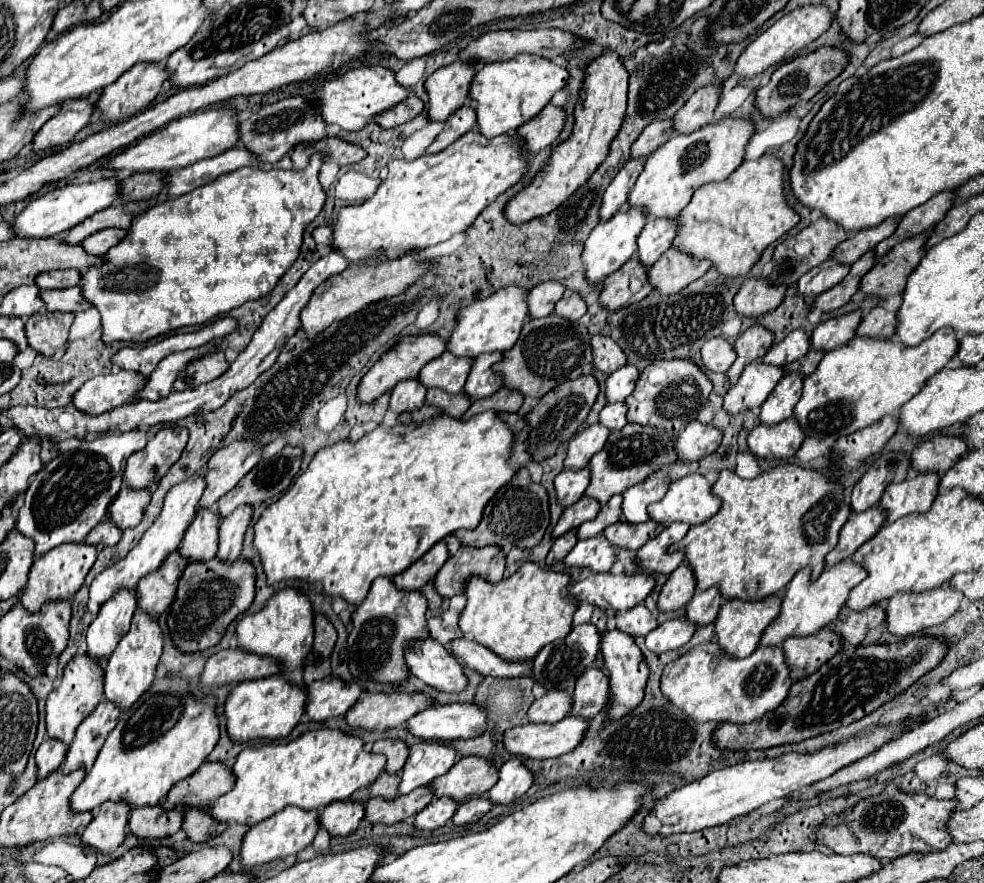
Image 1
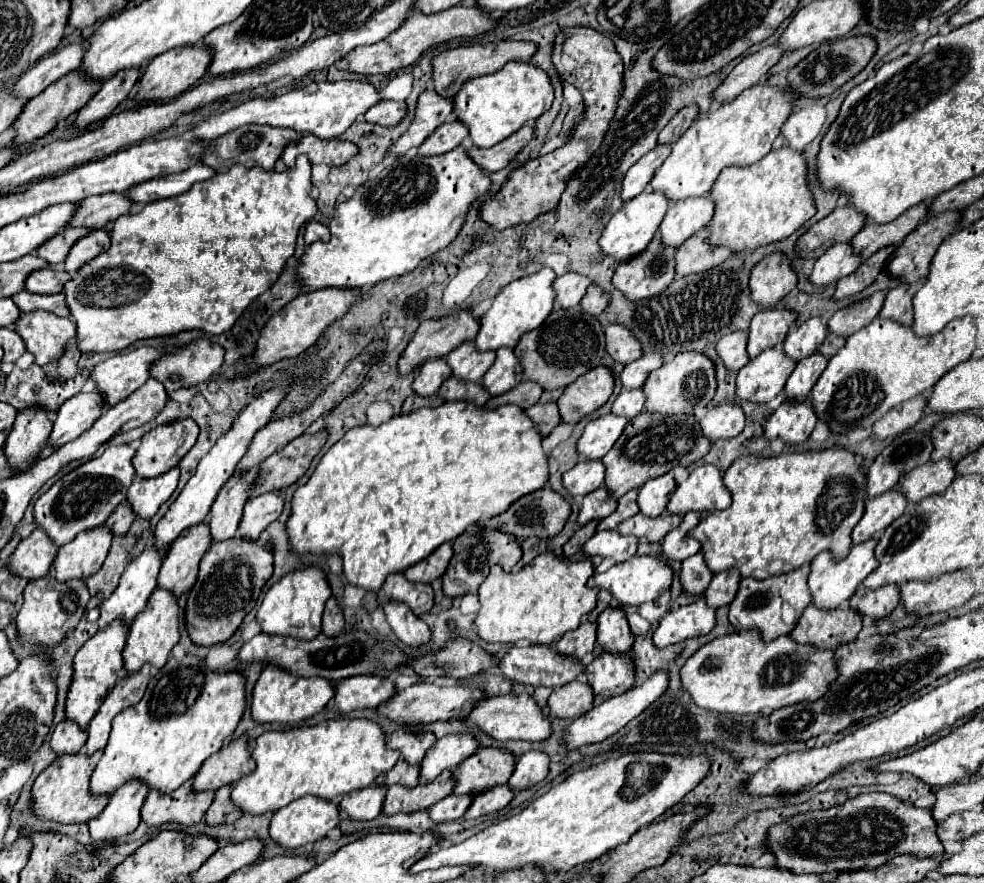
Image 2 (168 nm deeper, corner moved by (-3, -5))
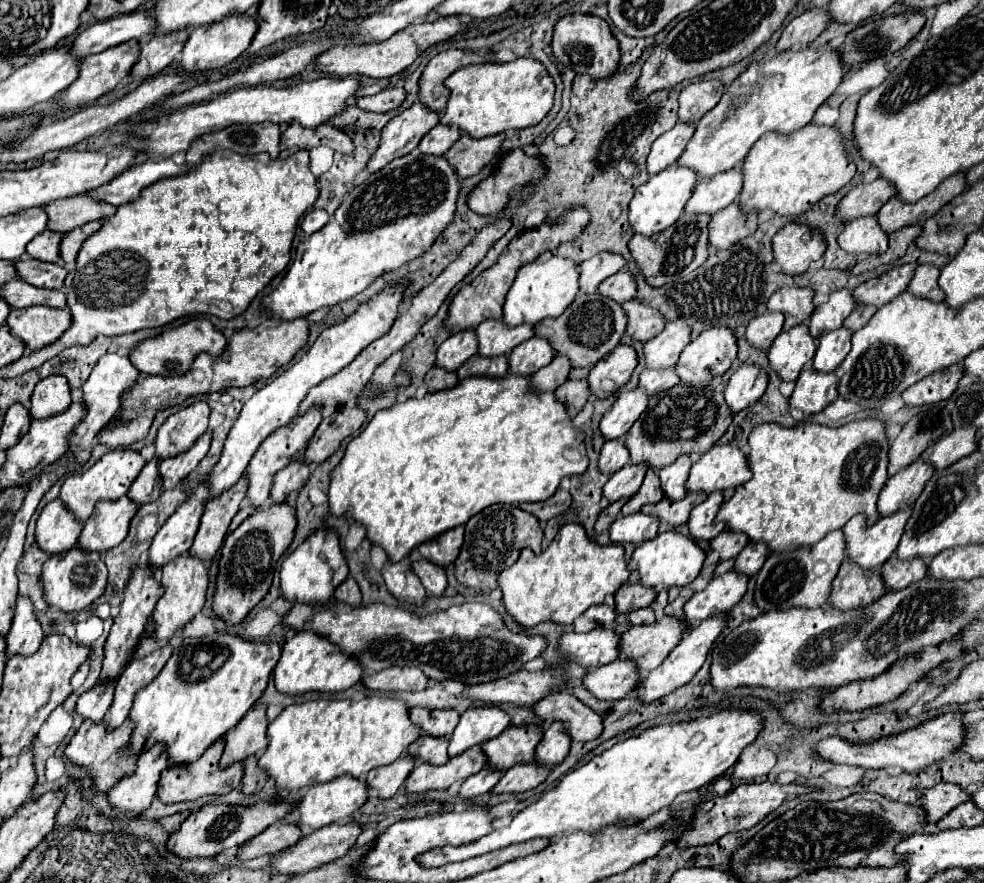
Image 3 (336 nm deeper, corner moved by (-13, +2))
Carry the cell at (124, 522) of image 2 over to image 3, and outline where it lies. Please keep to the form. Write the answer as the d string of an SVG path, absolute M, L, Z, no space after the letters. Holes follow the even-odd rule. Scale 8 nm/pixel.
M153 458L149 460L141 474L135 478L135 482L131 484L127 496L135 502L135 504L145 504L145 502L153 502L161 496L161 486L163 486L163 480L159 476L159 460Z

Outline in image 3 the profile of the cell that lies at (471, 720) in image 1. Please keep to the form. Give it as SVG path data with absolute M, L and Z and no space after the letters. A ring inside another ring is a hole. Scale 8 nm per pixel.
M553 692L543 702L537 702L533 710L541 720L561 720L575 742L591 742L603 732L601 716L573 694Z

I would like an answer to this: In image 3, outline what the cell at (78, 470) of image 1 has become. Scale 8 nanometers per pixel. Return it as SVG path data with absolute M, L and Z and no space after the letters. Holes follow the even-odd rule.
M131 448L111 450L111 452L103 454L89 470L85 470L81 474L67 476L65 482L63 482L63 486L61 486L59 498L63 500L63 504L69 510L75 512L77 520L85 522L91 516L91 512L93 512L93 508L95 508L95 504L99 500L117 500L117 498L125 496L127 490L129 490L129 486L131 486L131 482L139 476L143 464L145 464L143 456L139 452L135 452L135 450L131 450Z

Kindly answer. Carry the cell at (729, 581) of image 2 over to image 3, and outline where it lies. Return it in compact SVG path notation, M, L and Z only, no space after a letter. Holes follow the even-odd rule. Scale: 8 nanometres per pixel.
M749 542L743 548L743 552L735 558L735 570L747 576L753 576L755 572L759 572L767 556L769 556L769 548L765 542Z

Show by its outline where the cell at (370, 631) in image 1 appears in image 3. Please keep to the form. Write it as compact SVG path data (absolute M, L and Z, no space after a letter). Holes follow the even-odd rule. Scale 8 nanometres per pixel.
M419 558L413 562L413 568L417 572L417 576L421 578L427 594L433 594L433 596L441 596L447 588L447 574L445 574L445 568L443 566L437 566L425 558Z

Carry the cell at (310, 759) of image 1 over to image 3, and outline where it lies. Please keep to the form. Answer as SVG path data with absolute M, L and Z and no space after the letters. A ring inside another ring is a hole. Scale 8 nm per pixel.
M373 694L359 702L301 702L287 706L269 724L269 746L259 758L259 766L277 780L277 788L285 790L329 782L341 774L359 778L377 766L395 762L419 736L421 728L409 720L409 706L403 700Z

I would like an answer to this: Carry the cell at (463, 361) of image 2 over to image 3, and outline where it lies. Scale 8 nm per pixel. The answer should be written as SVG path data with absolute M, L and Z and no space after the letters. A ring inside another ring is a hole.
M491 318L481 322L475 328L479 336L479 354L481 356L499 356L509 354L517 344L535 336L535 328L531 324L507 326L503 318Z

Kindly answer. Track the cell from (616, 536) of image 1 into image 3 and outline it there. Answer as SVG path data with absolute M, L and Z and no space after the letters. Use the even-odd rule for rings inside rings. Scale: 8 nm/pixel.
M689 492L683 500L669 500L669 498L663 498L661 502L653 504L653 506L647 506L651 514L659 516L661 520L673 524L673 526L679 526L679 524L685 524L689 520L689 514L693 510L693 506L697 502L703 502L707 498L705 492Z

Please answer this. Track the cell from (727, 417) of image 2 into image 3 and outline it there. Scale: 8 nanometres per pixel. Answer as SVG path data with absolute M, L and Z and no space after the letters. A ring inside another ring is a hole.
M741 364L725 388L725 400L733 412L757 402L769 384L769 374L757 364Z

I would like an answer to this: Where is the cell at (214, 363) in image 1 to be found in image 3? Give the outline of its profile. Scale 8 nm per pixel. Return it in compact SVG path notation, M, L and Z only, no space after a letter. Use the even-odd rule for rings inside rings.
M191 318L189 322L167 328L163 334L155 338L147 338L139 342L131 352L129 360L131 364L141 372L141 374L155 374L155 376L179 376L185 374L193 362L193 358L199 352L209 352L209 354L221 354L223 346L227 344L225 336L205 318Z

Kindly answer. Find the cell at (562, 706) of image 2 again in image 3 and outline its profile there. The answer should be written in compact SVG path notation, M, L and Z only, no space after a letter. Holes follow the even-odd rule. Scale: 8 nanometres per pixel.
M619 658L611 664L605 664L585 676L585 686L591 694L601 700L615 700L625 698L641 684L641 674L635 668L635 660Z

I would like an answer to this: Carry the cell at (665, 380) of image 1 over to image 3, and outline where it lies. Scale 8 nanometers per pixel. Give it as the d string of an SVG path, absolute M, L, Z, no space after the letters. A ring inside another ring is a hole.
M717 326L717 328L707 328L703 330L689 346L685 346L685 350L681 352L681 358L675 366L675 370L679 372L679 376L683 376L681 382L687 382L687 384L701 384L701 386L707 386L709 382L713 382L717 376L723 376L733 360L737 358L737 338L735 338L735 332L727 326Z

